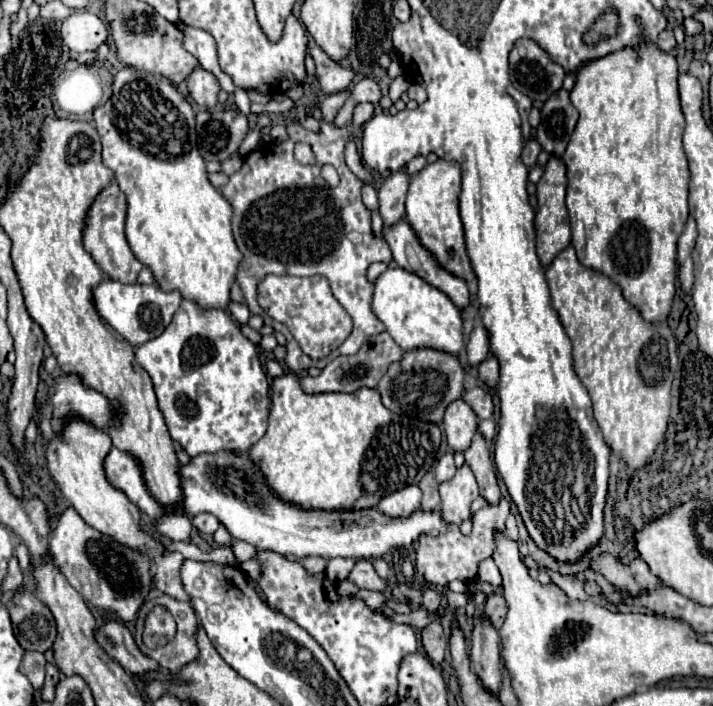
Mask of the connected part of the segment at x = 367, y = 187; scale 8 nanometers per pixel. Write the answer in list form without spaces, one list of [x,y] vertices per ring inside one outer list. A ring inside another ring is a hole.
[[[370,182],[362,184],[362,200],[368,206],[368,210],[378,208],[378,198],[376,198],[376,188]]]

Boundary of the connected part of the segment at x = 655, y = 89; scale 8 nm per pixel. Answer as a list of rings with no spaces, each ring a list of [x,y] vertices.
[[[648,44],[648,48],[624,48],[624,52],[612,52],[608,56],[590,60],[576,70],[576,84],[570,92],[570,100],[576,106],[576,110],[580,112],[578,124],[576,124],[574,134],[570,136],[568,148],[564,152],[566,176],[568,176],[566,206],[568,206],[568,218],[570,218],[570,226],[572,226],[572,242],[574,242],[578,260],[588,268],[596,268],[596,270],[608,274],[616,284],[620,284],[624,298],[640,308],[644,320],[650,320],[650,322],[664,320],[670,312],[674,292],[676,292],[676,240],[688,220],[690,172],[688,172],[688,158],[684,156],[684,148],[682,148],[684,114],[680,108],[680,96],[678,96],[678,62],[672,54],[660,50],[658,44]]]

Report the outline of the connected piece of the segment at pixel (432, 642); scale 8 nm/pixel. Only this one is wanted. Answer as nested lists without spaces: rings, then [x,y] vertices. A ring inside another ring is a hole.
[[[432,622],[430,626],[426,626],[426,628],[422,630],[422,644],[424,644],[426,656],[428,656],[434,664],[440,664],[440,662],[444,660],[448,642],[446,642],[446,634],[444,634],[440,622]]]

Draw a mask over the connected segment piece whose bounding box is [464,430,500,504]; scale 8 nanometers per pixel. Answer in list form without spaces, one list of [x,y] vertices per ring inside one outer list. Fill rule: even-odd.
[[[476,430],[476,436],[472,438],[472,444],[470,444],[468,452],[464,452],[464,456],[466,456],[466,464],[472,468],[476,480],[478,480],[480,496],[484,496],[490,504],[498,504],[498,500],[500,500],[498,478],[494,472],[494,462],[490,458],[490,446],[480,430]]]

